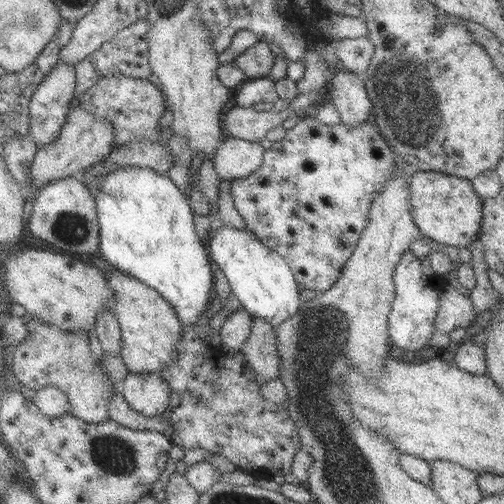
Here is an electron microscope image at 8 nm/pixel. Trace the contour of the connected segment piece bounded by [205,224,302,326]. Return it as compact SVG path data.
M223 224L216 232L212 230L210 236L205 241L209 257L224 272L232 293L254 318L258 317L278 326L300 308L301 290L290 265L283 256L258 240L252 231Z

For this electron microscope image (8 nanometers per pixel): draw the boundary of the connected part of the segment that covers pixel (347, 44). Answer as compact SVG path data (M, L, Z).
M367 37L346 38L334 44L334 50L342 67L363 75L374 54L374 44Z

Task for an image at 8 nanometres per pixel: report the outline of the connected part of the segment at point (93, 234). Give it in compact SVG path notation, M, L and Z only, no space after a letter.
M67 176L45 184L32 201L33 211L26 224L36 238L53 244L60 250L70 250L77 256L81 253L92 254L99 250L97 202L87 186L76 176Z

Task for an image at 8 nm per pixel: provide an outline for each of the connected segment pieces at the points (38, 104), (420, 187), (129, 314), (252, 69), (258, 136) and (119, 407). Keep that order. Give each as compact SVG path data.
M58 61L58 64L46 74L44 80L34 90L30 102L30 130L32 138L38 147L52 143L60 136L63 124L67 122L70 111L70 102L75 96L76 73L71 64Z
M416 171L409 182L410 214L426 238L455 248L467 247L478 240L483 223L483 198L473 189L470 179L436 171Z
M115 269L106 273L106 280L113 292L112 310L121 328L119 354L130 373L161 372L177 355L177 344L183 324L175 310L159 292L137 278Z
M260 41L250 49L241 52L234 60L249 78L269 76L275 61L275 54L266 42Z
M251 107L230 108L221 118L225 135L249 141L262 141L266 132L281 125L288 117L311 115L313 108L305 110L284 110L283 112L256 112Z
M115 389L115 394L113 394L113 399L109 406L109 418L114 419L122 426L136 430L152 430L164 433L170 439L175 434L175 428L171 421L167 422L162 415L155 417L141 415L127 403L119 389Z

